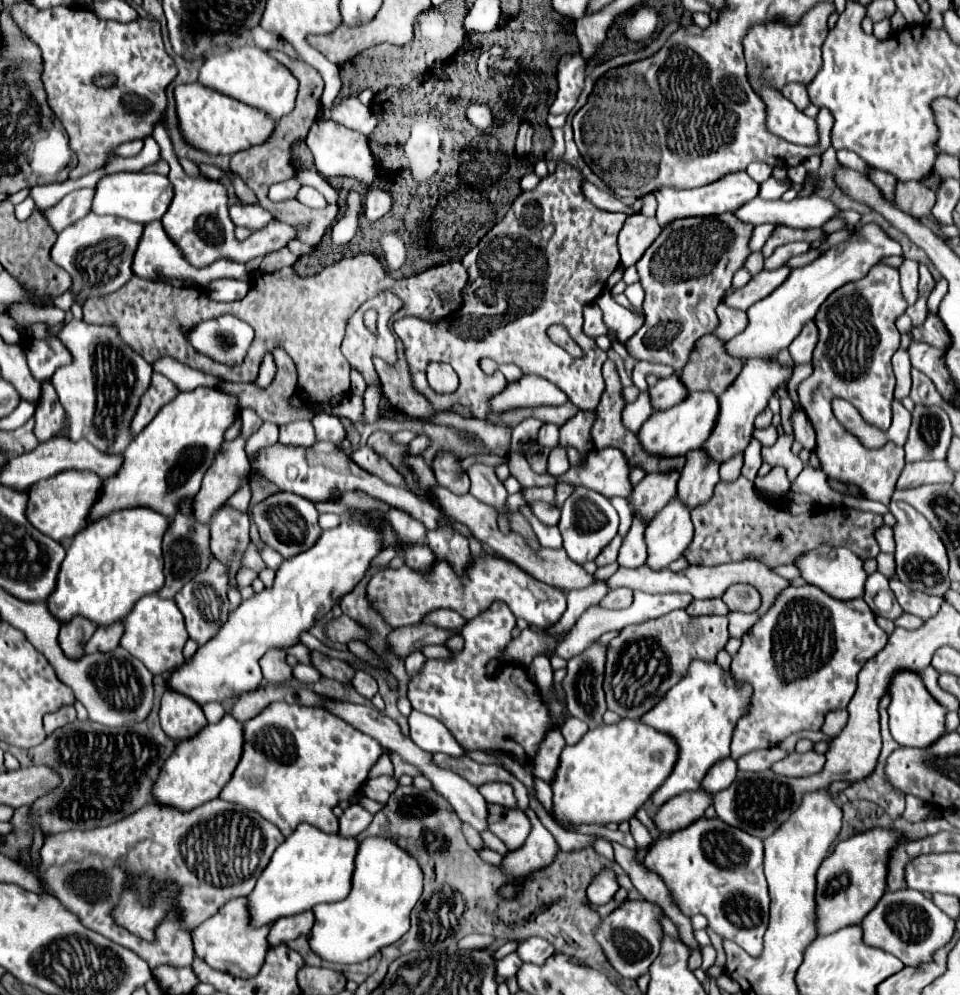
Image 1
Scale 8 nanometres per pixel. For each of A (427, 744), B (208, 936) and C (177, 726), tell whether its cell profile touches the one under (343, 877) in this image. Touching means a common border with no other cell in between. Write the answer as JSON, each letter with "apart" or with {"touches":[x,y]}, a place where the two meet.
{"A":"apart","B":{"touches":[250,916]},"C":"apart"}

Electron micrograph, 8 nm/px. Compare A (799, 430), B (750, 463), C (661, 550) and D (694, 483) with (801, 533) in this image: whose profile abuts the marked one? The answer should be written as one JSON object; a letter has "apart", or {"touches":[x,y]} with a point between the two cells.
{"A":"apart","B":{"touches":[747,478]},"C":{"touches":[693,533]},"D":{"touches":[709,499]}}

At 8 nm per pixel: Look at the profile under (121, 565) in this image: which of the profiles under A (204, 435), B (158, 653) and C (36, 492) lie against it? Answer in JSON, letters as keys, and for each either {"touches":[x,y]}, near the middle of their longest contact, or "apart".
{"A":{"touches":[133,507]},"B":{"touches":[136,603]},"C":{"touches":[77,532]}}

